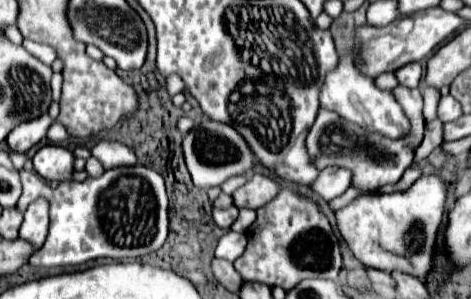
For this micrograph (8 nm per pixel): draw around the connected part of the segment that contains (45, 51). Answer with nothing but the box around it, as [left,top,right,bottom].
[23,39,57,63]

